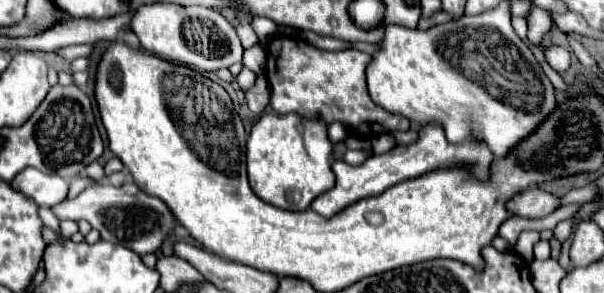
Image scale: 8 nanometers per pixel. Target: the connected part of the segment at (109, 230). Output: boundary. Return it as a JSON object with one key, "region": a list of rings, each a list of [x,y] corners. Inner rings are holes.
{"region":[[[127,180],[119,188],[111,184],[95,184],[91,188],[85,188],[75,198],[59,202],[51,210],[59,220],[87,220],[95,230],[101,232],[103,240],[121,244],[139,256],[155,252],[171,228],[177,226],[169,208],[165,208],[161,200],[141,192],[133,180]]]}

